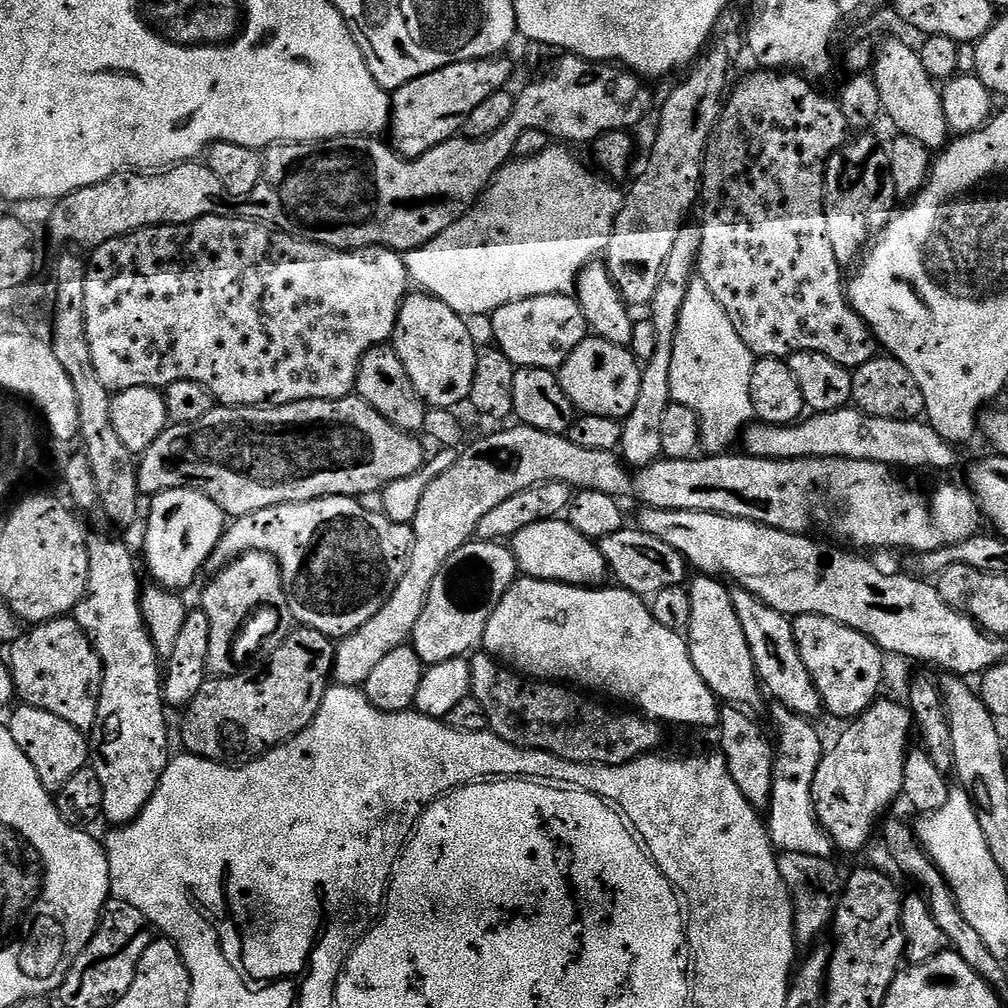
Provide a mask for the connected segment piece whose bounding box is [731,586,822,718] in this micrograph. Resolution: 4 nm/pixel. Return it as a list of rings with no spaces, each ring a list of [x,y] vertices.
[[[733,587],[731,593],[738,622],[742,622],[742,630],[746,630],[746,642],[750,642],[750,654],[754,658],[756,675],[760,677],[767,695],[769,692],[775,703],[802,717],[816,718],[816,715],[822,712],[820,695],[800,657],[792,629],[793,621],[778,610],[763,604],[754,593],[746,591],[745,588]]]

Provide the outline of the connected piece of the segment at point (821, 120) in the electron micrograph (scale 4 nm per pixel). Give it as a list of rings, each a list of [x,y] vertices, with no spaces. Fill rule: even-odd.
[[[755,70],[749,76],[741,75],[736,87],[728,98],[724,113],[720,116],[708,148],[704,152],[704,173],[700,179],[699,203],[704,204],[704,217],[698,221],[700,230],[700,258],[698,261],[698,279],[710,286],[710,294],[718,298],[718,306],[726,310],[730,322],[734,322],[734,330],[738,330],[738,338],[746,342],[753,357],[763,358],[775,356],[787,358],[794,352],[817,352],[826,354],[838,366],[849,370],[861,368],[878,354],[876,337],[868,329],[868,323],[852,309],[846,291],[846,276],[840,273],[842,262],[836,257],[834,246],[828,237],[828,223],[824,209],[824,171],[828,160],[850,139],[850,125],[846,114],[842,114],[839,103],[828,96],[823,96],[803,75],[792,70]]]

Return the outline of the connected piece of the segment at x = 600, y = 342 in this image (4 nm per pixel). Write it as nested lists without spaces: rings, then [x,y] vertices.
[[[592,334],[566,358],[564,365],[558,369],[560,385],[565,394],[570,398],[573,409],[585,416],[601,416],[602,418],[614,418],[623,422],[634,410],[638,403],[638,386],[642,386],[642,364],[634,353],[628,348],[618,346],[614,342],[606,342],[602,337]]]

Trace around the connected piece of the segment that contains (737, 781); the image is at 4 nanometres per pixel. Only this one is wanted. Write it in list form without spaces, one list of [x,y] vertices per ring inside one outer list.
[[[724,706],[720,710],[720,732],[719,755],[722,757],[728,776],[734,778],[734,786],[742,790],[742,798],[750,802],[758,810],[769,807],[771,802],[771,791],[774,787],[774,770],[777,762],[777,749],[773,741],[768,741],[766,733],[760,729],[760,724],[751,716],[751,711],[740,706]]]

